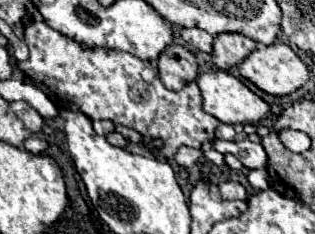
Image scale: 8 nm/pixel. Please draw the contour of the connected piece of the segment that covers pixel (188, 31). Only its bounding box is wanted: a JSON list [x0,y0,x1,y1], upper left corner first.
[182,28,214,54]

